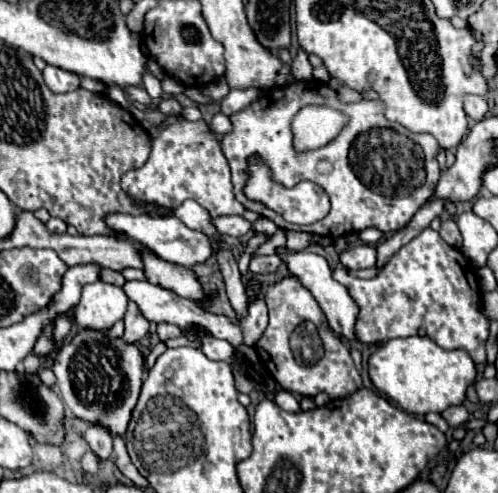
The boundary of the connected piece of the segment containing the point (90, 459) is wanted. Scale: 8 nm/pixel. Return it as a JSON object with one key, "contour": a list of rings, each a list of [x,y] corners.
{"contour":[[[91,450],[85,452],[85,456],[83,456],[83,470],[91,472],[91,474],[95,474],[99,470],[99,456],[95,452],[91,452]]]}

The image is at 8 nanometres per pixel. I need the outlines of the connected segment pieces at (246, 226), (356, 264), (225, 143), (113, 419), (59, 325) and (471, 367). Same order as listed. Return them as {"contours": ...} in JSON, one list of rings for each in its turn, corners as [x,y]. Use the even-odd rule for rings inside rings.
{"contours":[[[[217,216],[211,218],[211,224],[217,228],[219,234],[229,234],[229,236],[243,236],[251,230],[251,222],[247,222],[241,216]]],[[[369,244],[349,246],[339,254],[339,260],[349,270],[363,270],[363,268],[375,266],[377,250],[375,250],[375,246],[369,246]]],[[[301,80],[291,82],[281,88],[271,88],[259,100],[249,104],[249,108],[231,116],[233,130],[223,136],[221,146],[223,154],[231,164],[233,174],[233,192],[235,198],[251,212],[273,220],[283,230],[297,230],[309,232],[329,238],[347,236],[351,232],[359,232],[363,228],[377,228],[383,234],[391,234],[401,230],[411,216],[423,206],[435,192],[439,180],[439,164],[435,154],[439,144],[431,134],[415,134],[403,128],[401,124],[393,124],[385,118],[385,104],[381,100],[361,100],[353,104],[343,104],[337,98],[337,92],[331,90],[327,84],[317,80]],[[307,104],[315,106],[329,106],[349,116],[347,126],[339,132],[335,140],[329,144],[297,154],[291,142],[291,120],[295,114],[305,108]],[[247,154],[259,154],[269,168],[273,170],[273,178],[287,188],[295,186],[301,180],[309,180],[319,184],[331,200],[329,214],[305,228],[297,224],[289,224],[277,216],[277,212],[265,210],[265,206],[257,202],[247,202],[243,194],[243,186],[247,180],[245,164]],[[365,200],[371,200],[373,206],[367,206]]],[[[79,330],[53,354],[53,372],[57,376],[55,386],[61,392],[65,406],[77,418],[85,418],[93,424],[105,424],[111,434],[123,434],[127,428],[143,382],[143,368],[137,344],[121,344],[119,338],[107,338],[105,332],[93,330]]],[[[69,310],[57,318],[55,330],[53,330],[53,340],[57,340],[57,344],[61,344],[63,338],[71,332],[71,326],[73,326],[71,320],[73,320],[73,310]]],[[[409,336],[379,346],[369,358],[369,376],[377,390],[395,400],[403,410],[425,416],[463,404],[467,386],[475,382],[477,368],[465,350],[445,350],[429,336]]]]}

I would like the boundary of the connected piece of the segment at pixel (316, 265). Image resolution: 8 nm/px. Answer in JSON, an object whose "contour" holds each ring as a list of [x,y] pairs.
{"contour":[[[285,248],[279,250],[279,256],[281,256],[281,260],[287,262],[289,272],[291,272],[293,276],[297,276],[297,278],[301,280],[301,284],[313,294],[313,298],[317,300],[319,308],[323,310],[323,314],[325,314],[325,318],[327,318],[331,330],[333,330],[339,338],[345,338],[345,340],[349,340],[349,342],[357,340],[357,336],[355,336],[355,324],[357,324],[357,316],[359,316],[359,306],[357,306],[357,302],[351,298],[351,294],[347,292],[347,288],[333,280],[331,268],[329,268],[327,260],[325,260],[323,256],[319,256],[319,254],[311,254],[311,252],[289,252],[289,250],[285,250]]]}

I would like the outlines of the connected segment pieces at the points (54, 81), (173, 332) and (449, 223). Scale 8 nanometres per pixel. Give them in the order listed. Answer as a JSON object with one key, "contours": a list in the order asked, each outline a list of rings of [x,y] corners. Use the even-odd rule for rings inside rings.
{"contours":[[[[45,66],[43,76],[45,76],[47,86],[53,92],[57,92],[57,94],[77,90],[79,84],[81,84],[81,76],[79,74],[69,72],[69,70],[63,70],[63,68],[57,68],[57,66]]],[[[159,324],[157,334],[159,334],[161,340],[167,340],[167,338],[179,338],[183,334],[183,330],[175,324]]],[[[447,218],[443,220],[441,224],[441,230],[439,230],[439,236],[453,248],[461,248],[461,234],[459,234],[459,228],[455,224],[453,218]]]]}

